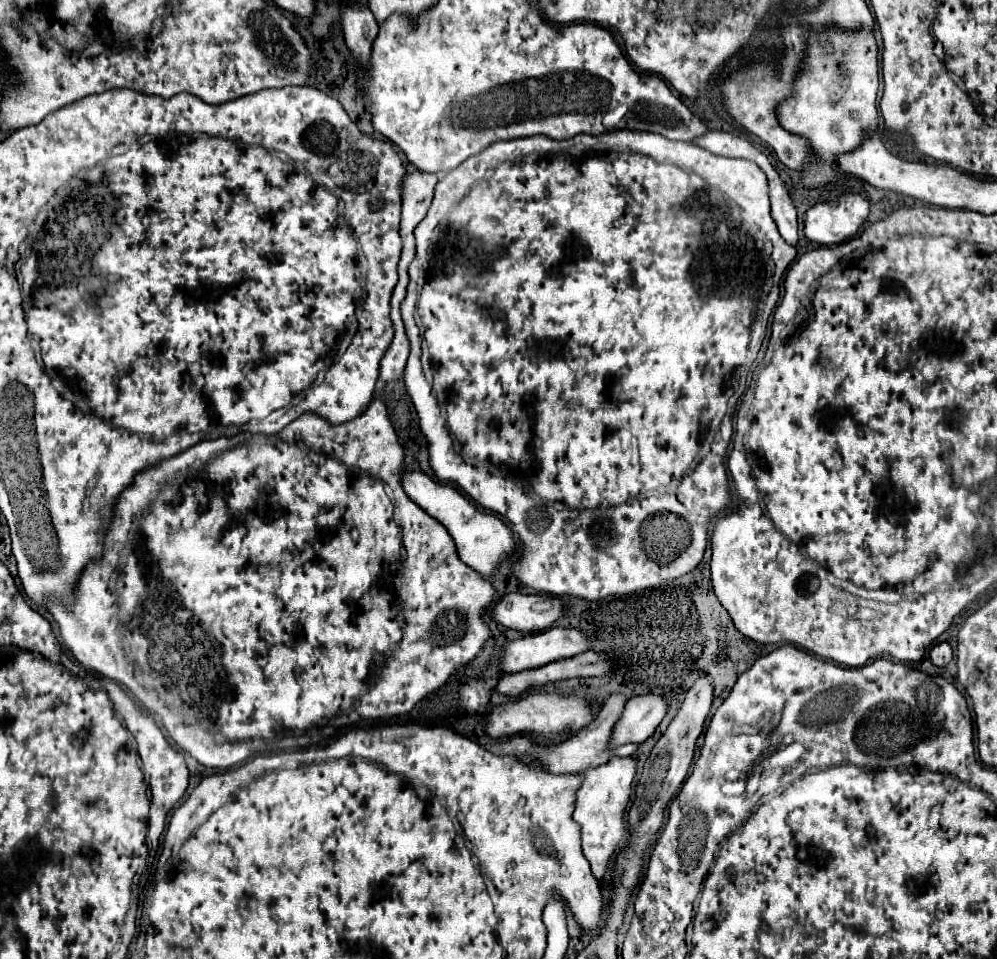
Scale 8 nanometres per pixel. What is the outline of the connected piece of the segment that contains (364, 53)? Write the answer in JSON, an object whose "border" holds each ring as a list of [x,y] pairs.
{"border":[[[342,6],[342,28],[346,46],[358,64],[368,64],[372,56],[372,44],[378,36],[378,24],[368,8]]]}

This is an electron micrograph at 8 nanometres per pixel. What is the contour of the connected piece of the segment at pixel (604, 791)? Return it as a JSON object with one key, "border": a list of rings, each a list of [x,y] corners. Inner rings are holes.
{"border":[[[610,758],[604,766],[588,768],[582,776],[582,786],[576,792],[576,803],[573,812],[574,822],[582,828],[582,852],[590,862],[592,874],[596,880],[604,880],[610,858],[622,848],[628,840],[628,830],[624,824],[624,814],[632,794],[632,780],[636,776],[634,758]]]}

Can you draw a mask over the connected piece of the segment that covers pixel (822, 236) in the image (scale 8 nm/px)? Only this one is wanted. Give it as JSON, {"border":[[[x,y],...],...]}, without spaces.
{"border":[[[842,194],[836,200],[814,204],[806,212],[804,234],[824,246],[840,244],[860,230],[868,212],[868,200],[862,194]]]}

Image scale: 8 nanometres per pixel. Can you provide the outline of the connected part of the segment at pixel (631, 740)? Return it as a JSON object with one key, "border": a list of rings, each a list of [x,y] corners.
{"border":[[[642,694],[628,700],[622,718],[614,728],[610,746],[642,744],[658,728],[668,712],[668,700],[662,694]]]}

